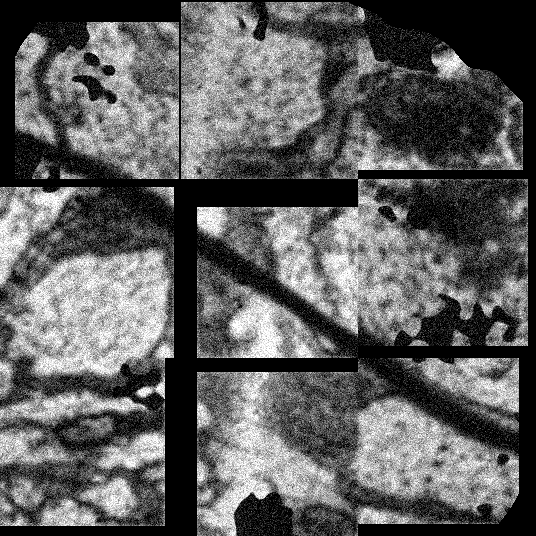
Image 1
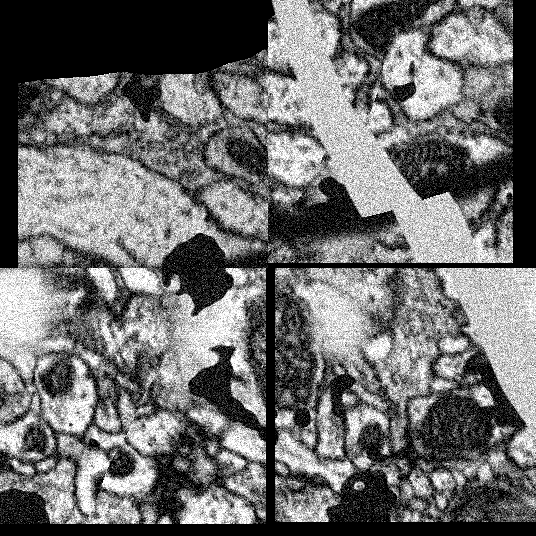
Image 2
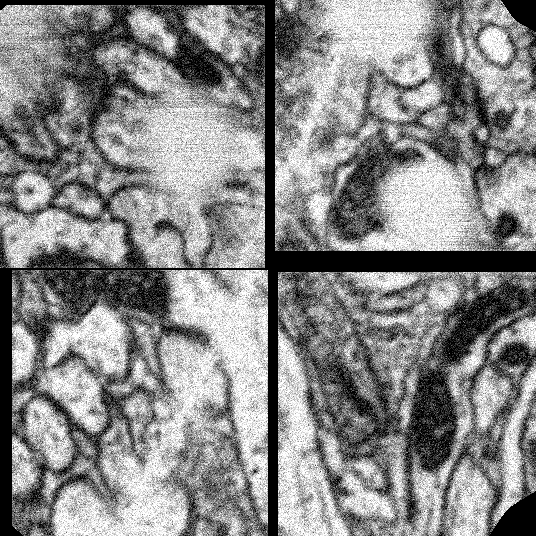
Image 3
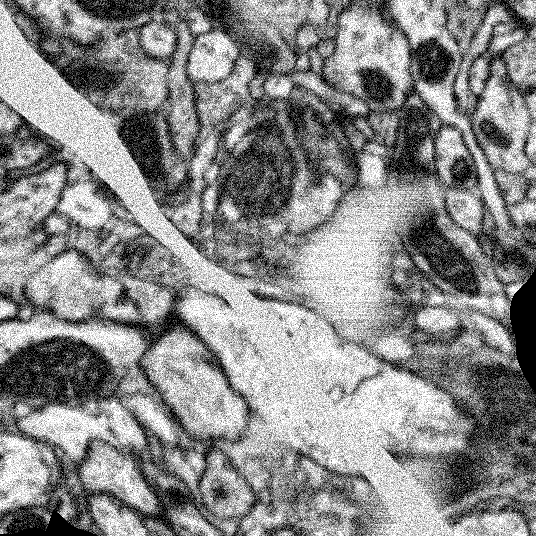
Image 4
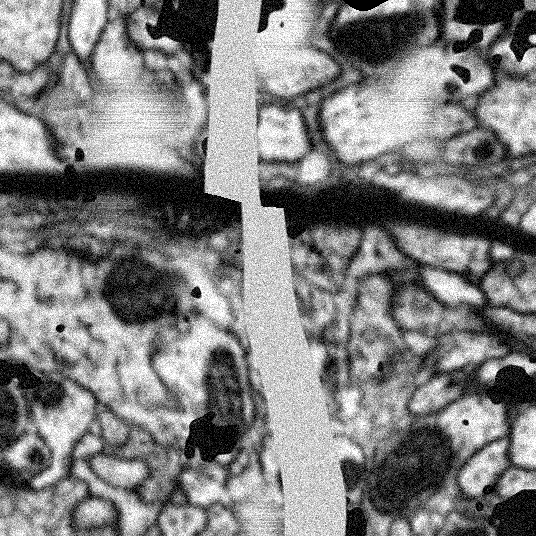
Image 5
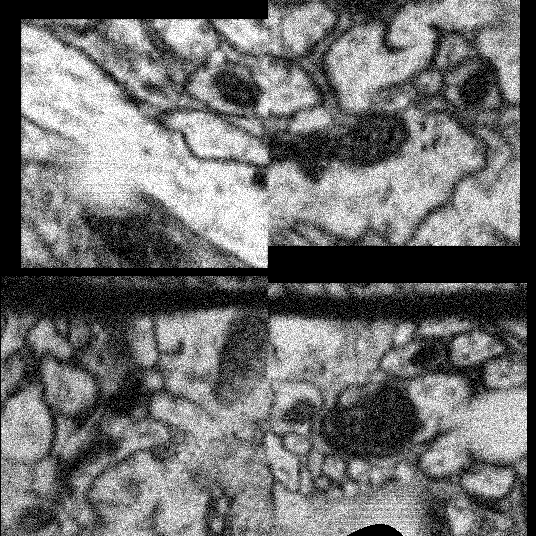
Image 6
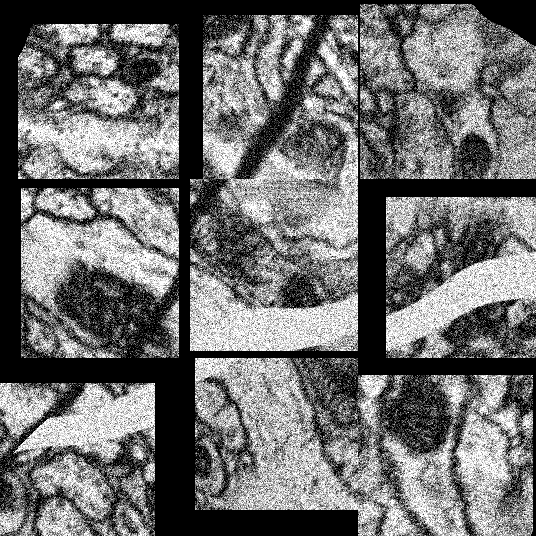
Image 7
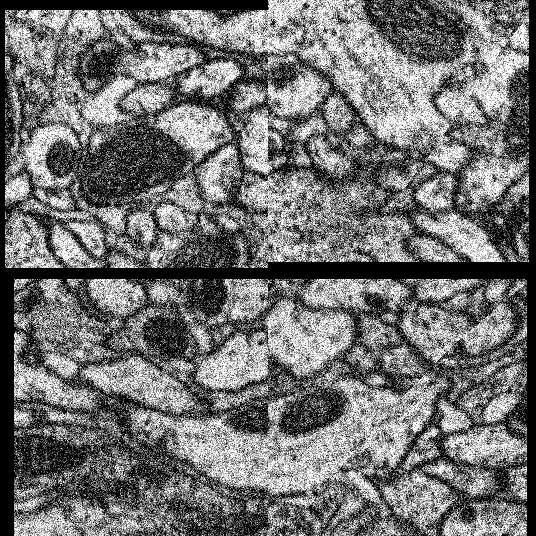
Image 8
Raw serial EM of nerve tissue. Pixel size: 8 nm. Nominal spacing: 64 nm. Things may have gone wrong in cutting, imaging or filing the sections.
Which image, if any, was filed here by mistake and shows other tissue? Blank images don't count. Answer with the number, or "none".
1

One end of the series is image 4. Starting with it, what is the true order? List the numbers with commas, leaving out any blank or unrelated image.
4, 3, 7, 2, 6, 5, 8

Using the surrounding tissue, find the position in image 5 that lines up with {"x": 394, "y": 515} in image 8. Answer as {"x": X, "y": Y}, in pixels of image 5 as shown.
{"x": 429, "y": 266}

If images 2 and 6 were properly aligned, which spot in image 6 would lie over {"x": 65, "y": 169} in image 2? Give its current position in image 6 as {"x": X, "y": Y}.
{"x": 28, "y": 49}

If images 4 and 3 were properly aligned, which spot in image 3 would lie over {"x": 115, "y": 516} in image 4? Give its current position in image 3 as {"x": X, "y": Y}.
{"x": 41, "y": 411}

